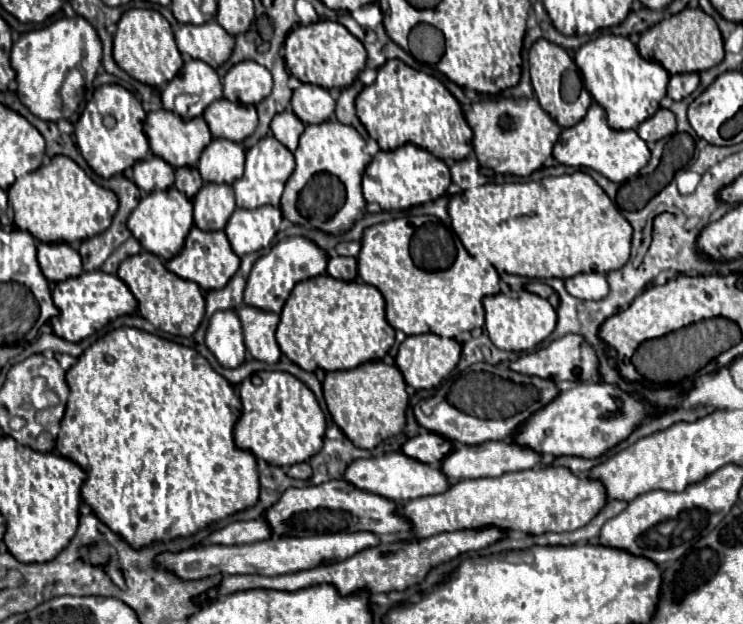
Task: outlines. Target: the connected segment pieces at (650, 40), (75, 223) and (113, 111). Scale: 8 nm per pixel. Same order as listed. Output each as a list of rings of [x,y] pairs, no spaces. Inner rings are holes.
[[[683,9],[681,13],[655,23],[641,35],[637,47],[643,59],[661,63],[671,75],[699,73],[715,67],[723,59],[723,39],[719,27],[713,17],[709,17],[701,9]]]
[[[55,155],[47,165],[17,177],[7,193],[15,211],[15,225],[39,241],[79,243],[107,229],[117,211],[115,193],[97,185],[75,161],[63,155]]]
[[[101,85],[95,89],[93,99],[85,105],[75,125],[77,147],[97,175],[105,179],[113,175],[121,175],[125,169],[133,167],[137,161],[143,161],[149,153],[149,141],[143,133],[143,121],[145,121],[145,111],[141,107],[141,101],[133,93],[129,93],[121,85]],[[105,115],[115,117],[117,121],[115,127],[109,129],[103,125]]]

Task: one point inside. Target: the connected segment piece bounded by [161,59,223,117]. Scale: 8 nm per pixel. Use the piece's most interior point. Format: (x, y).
(196, 77)

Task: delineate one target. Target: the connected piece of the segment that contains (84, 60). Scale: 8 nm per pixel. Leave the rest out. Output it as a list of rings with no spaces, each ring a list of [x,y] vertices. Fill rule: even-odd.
[[[61,17],[47,27],[27,31],[13,43],[11,67],[17,71],[21,103],[43,121],[69,119],[101,65],[101,39],[85,17]]]

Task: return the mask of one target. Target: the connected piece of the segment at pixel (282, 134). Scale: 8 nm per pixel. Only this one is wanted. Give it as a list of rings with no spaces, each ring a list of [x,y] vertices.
[[[283,111],[283,113],[277,113],[271,121],[271,131],[273,135],[289,149],[289,151],[295,151],[297,149],[297,141],[303,133],[305,125],[303,121],[293,113],[293,111]]]

